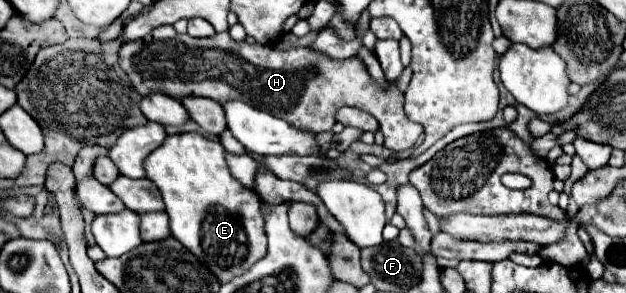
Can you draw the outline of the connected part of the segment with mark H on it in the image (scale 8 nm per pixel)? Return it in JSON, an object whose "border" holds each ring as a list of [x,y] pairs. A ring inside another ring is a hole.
{"border":[[[163,25],[155,27],[143,39],[123,43],[119,49],[119,65],[143,97],[165,93],[177,99],[189,95],[209,97],[219,103],[237,99],[313,133],[331,131],[337,109],[345,105],[359,107],[379,121],[385,147],[393,151],[413,147],[423,133],[423,127],[405,115],[403,93],[397,83],[389,81],[387,87],[377,83],[357,55],[349,59],[329,59],[329,55],[311,47],[289,47],[283,51],[275,45],[237,43],[229,33],[195,39],[187,33],[177,33],[173,25]]]}

